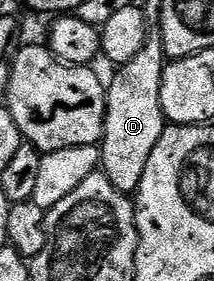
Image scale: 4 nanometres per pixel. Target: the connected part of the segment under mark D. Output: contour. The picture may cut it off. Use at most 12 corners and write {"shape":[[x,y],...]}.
{"shape":[[162,35],[117,67],[100,170],[133,195],[168,129]]}

